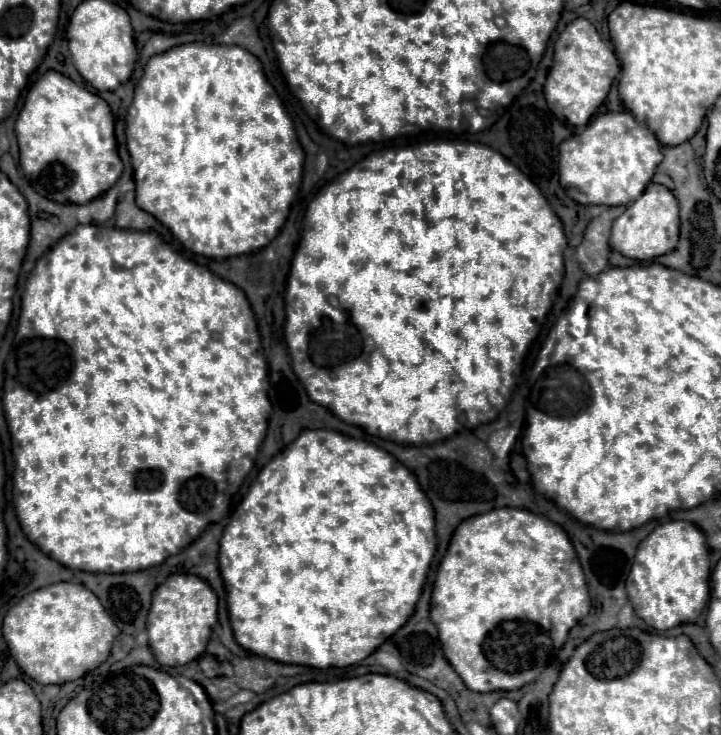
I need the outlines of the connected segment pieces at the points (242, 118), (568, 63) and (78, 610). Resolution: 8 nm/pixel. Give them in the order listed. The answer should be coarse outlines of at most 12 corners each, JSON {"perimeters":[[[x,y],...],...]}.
{"perimeters":[[[254,54],[148,60],[136,204],[194,254],[268,246],[304,152]],[[586,18],[554,44],[544,96],[586,126],[620,64]],[[58,582],[4,616],[40,684],[100,666],[118,626],[82,584]]]}

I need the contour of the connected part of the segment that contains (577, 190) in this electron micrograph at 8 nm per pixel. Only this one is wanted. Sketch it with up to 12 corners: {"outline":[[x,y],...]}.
{"outline":[[626,110],[560,144],[580,204],[632,204],[662,144]]}

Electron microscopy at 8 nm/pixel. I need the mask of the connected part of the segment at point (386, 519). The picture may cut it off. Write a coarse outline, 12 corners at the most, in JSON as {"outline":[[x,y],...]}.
{"outline":[[304,430],[220,540],[234,638],[356,664],[412,616],[434,510]]}

